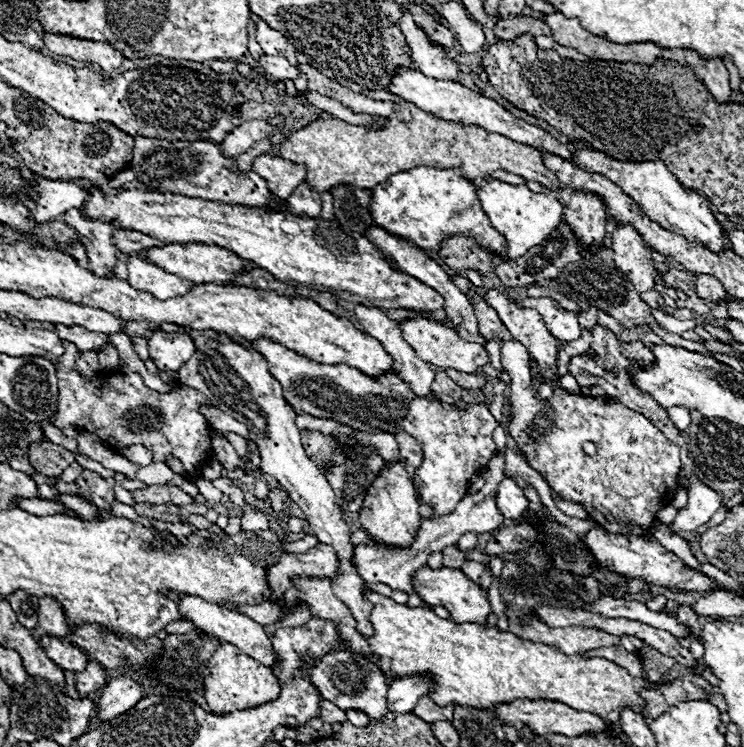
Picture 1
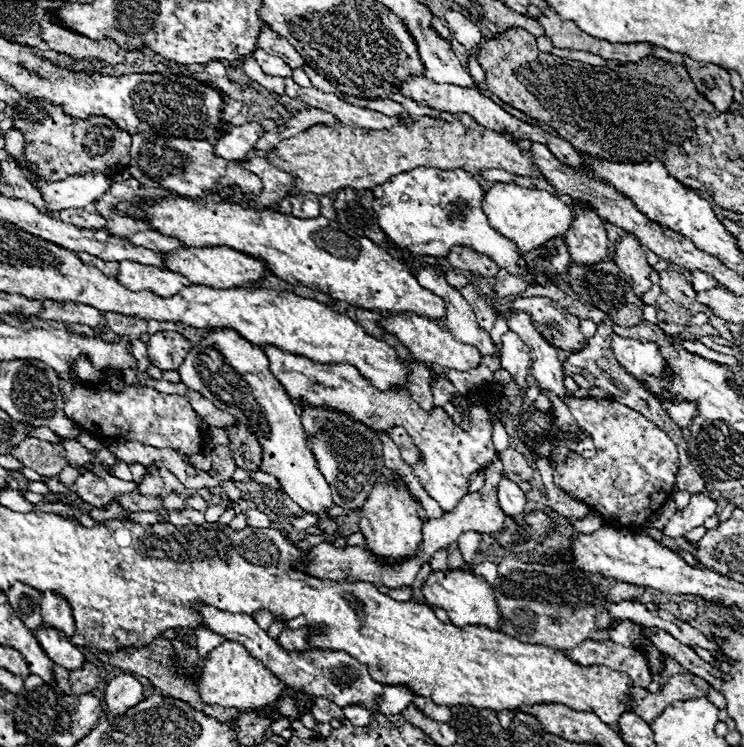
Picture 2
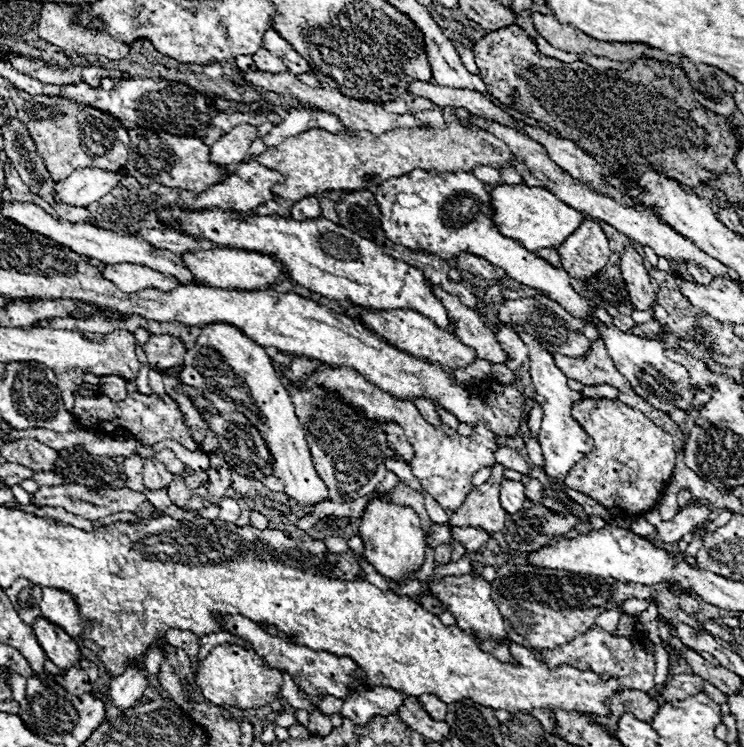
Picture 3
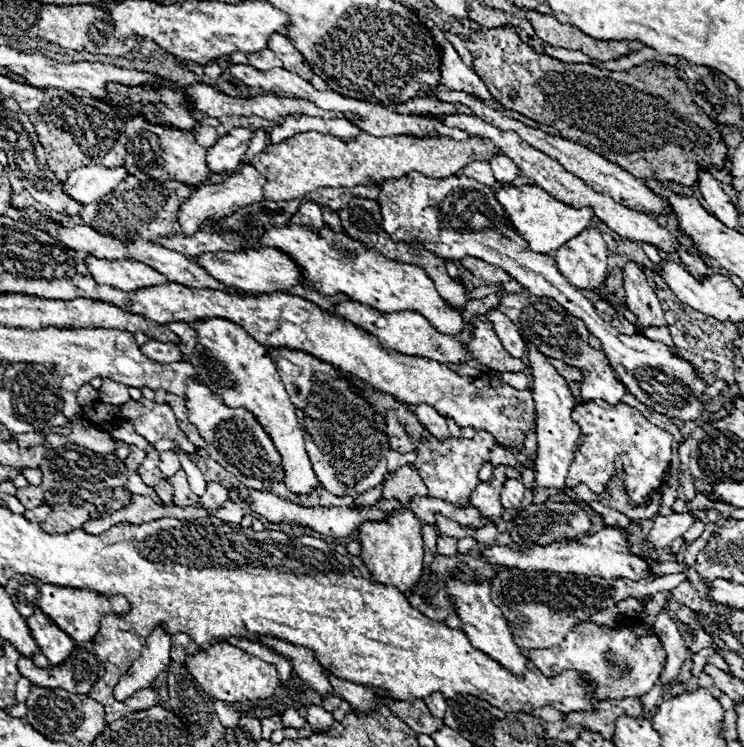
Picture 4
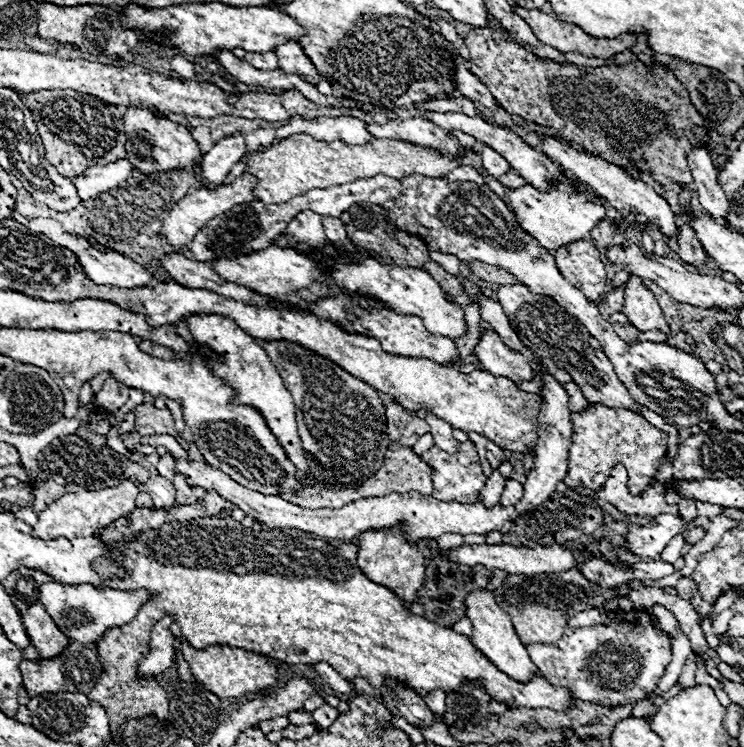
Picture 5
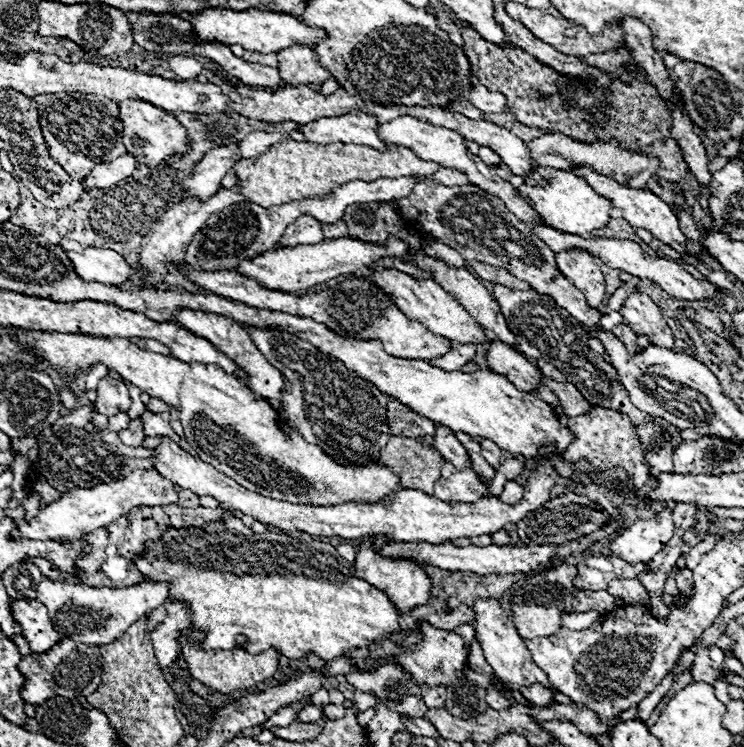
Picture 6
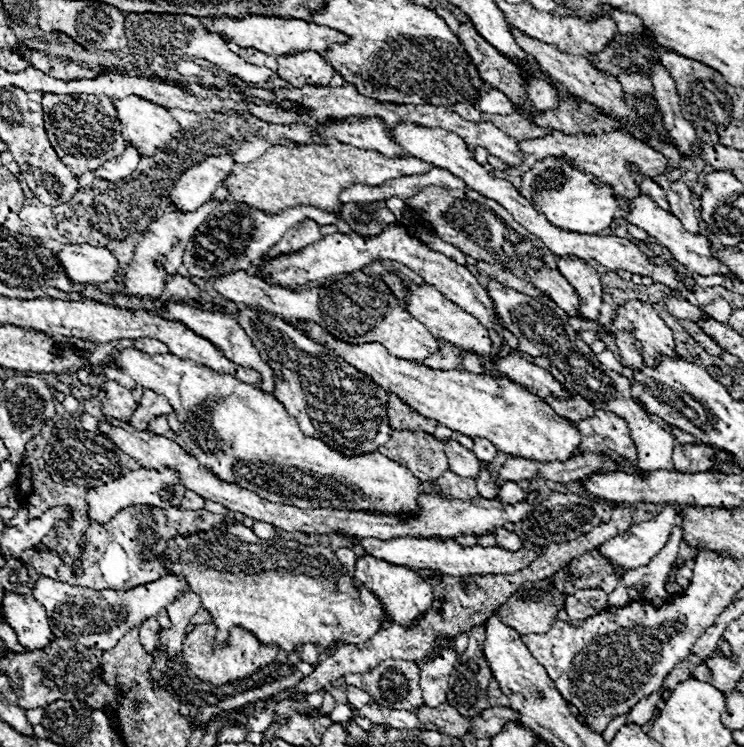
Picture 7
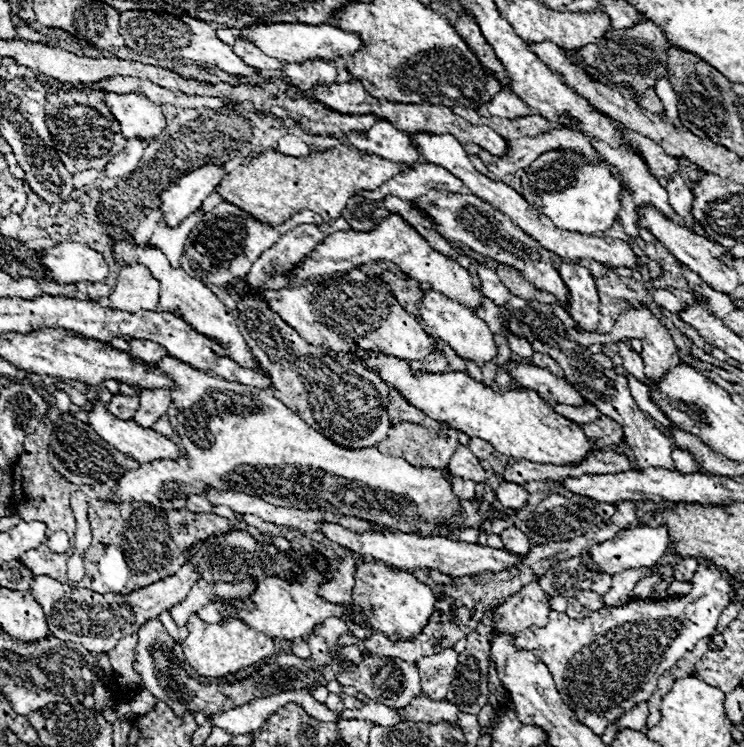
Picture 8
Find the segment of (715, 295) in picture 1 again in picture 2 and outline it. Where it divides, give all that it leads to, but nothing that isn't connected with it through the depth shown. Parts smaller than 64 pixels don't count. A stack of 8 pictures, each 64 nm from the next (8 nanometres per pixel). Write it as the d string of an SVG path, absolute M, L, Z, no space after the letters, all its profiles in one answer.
M692 272L692 286L696 292L702 292L702 290L710 290L714 288L718 282L708 276L708 272Z

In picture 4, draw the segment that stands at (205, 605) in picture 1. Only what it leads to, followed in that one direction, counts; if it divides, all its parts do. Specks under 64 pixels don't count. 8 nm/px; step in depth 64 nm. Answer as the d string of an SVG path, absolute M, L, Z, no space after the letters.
M264 638L262 640L268 648L272 648L274 652L278 652L280 656L284 656L292 668L296 670L296 674L302 678L302 682L312 688L318 694L330 694L332 688L328 684L328 676L324 674L322 666L318 664L318 660L314 658L312 650L308 648L296 648L288 642L282 640L274 640L274 638Z

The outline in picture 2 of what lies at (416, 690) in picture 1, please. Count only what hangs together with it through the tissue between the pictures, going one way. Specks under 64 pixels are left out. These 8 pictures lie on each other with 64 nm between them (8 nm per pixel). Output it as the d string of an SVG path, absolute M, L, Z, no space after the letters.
M384 686L384 694L376 700L378 708L384 716L402 712L410 702L414 700L414 694L406 686Z

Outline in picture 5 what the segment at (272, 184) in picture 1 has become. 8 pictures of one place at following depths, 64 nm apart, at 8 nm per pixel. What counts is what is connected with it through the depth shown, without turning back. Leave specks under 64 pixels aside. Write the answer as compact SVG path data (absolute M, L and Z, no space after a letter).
M242 174L240 178L236 178L232 184L228 186L218 186L216 190L206 190L206 188L198 188L198 190L192 190L190 194L186 194L180 202L174 204L174 208L170 210L168 218L162 222L162 228L160 228L160 236L164 238L164 242L168 242L172 246L174 252L182 254L184 248L192 242L192 238L196 236L196 232L200 228L204 228L208 224L210 218L230 210L234 204L242 204L242 202L252 202L254 196L252 196L252 188L254 188L254 178L250 174Z

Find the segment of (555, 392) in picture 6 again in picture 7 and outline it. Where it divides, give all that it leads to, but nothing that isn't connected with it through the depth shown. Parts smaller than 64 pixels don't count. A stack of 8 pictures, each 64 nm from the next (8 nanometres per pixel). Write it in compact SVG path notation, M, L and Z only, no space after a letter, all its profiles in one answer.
M574 390L572 392L572 400L558 400L554 397L548 397L545 401L551 406L551 408L562 418L570 420L570 422L580 422L584 418L590 418L594 416L594 408L590 406L590 402L578 396Z

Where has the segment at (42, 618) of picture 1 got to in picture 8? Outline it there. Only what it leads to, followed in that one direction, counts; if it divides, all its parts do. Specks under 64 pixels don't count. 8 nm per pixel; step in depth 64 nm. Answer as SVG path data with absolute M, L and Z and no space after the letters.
M192 562L184 564L174 576L166 576L164 580L158 580L156 584L150 584L146 588L140 588L128 596L120 594L96 594L88 588L72 588L68 584L62 584L50 576L34 576L30 582L30 594L38 600L46 614L48 630L60 638L78 642L84 648L88 648L92 654L98 652L110 652L118 640L124 636L134 634L140 624L144 624L150 618L156 618L160 612L170 610L172 606L186 600L190 588L200 578L198 566Z

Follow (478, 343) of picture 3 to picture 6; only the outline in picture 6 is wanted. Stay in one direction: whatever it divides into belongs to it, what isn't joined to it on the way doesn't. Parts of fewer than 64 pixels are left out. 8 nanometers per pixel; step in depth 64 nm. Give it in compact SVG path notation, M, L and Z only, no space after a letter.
M490 342L486 350L488 368L500 376L508 376L520 390L534 392L540 388L542 372L538 366L528 362L520 352L504 342Z

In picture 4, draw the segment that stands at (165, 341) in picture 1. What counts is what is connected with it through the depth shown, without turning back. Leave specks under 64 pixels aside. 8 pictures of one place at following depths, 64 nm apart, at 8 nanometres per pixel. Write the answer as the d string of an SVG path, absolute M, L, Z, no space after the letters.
M148 340L146 344L140 346L142 352L150 358L150 360L156 360L156 362L164 362L164 364L170 364L170 362L180 362L184 356L180 352L178 346L174 344L162 344L162 342L156 342L156 340Z

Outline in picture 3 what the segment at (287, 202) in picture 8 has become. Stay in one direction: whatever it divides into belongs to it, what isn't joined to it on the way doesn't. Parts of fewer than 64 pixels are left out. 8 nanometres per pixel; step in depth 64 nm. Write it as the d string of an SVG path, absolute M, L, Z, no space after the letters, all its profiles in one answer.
M456 118L446 124L446 130L438 128L398 128L382 136L374 136L366 130L348 134L330 134L326 130L314 128L284 140L278 146L266 148L264 154L256 158L262 166L280 172L286 180L272 186L272 194L284 200L302 200L306 196L316 196L324 190L374 190L388 178L404 176L410 170L436 170L436 172L470 172L474 166L484 164L498 168L504 162L516 164L514 156L496 136L476 130L462 128Z

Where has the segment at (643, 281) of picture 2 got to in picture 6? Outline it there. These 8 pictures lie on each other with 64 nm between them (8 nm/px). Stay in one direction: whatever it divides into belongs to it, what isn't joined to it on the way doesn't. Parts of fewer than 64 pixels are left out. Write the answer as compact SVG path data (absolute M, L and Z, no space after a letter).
M628 294L624 306L620 308L620 314L624 318L622 324L632 328L636 336L648 336L650 344L656 344L660 348L674 348L672 330L662 318L660 308L646 294Z

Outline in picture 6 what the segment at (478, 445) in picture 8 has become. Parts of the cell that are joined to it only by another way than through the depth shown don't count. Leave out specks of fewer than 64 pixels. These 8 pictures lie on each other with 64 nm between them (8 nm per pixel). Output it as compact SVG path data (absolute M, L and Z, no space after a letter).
M486 438L480 440L480 454L486 458L486 462L488 462L490 466L498 468L498 464L500 464L500 452L502 452L502 450L500 450L492 440L486 440Z

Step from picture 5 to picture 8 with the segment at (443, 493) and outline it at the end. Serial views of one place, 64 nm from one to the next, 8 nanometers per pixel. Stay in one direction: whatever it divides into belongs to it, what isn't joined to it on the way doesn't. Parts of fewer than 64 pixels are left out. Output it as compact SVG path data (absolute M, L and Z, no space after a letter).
M456 478L454 480L454 494L460 496L462 500L472 500L474 498L474 482L472 480Z

